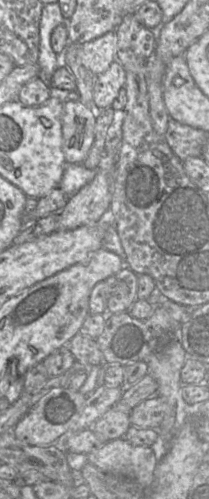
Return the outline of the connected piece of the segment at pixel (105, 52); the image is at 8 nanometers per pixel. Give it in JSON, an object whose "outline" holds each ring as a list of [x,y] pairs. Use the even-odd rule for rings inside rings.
{"outline":[[[115,31],[83,43],[78,48],[82,65],[95,76],[105,72],[116,59],[117,37]]]}

